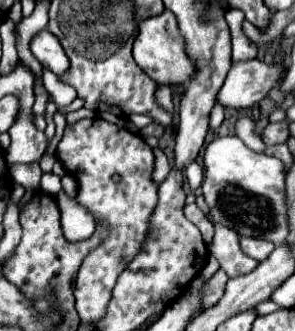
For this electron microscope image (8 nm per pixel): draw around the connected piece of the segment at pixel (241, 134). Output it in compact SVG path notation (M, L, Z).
M252 116L239 117L236 122L236 135L244 142L250 149L264 153L266 145L260 137L254 133L255 121Z

